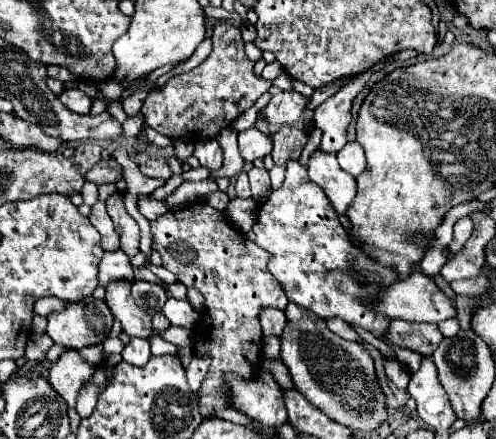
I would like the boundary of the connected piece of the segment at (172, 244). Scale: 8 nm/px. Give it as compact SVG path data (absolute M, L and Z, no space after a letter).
M190 204L190 208L172 210L160 218L156 218L154 222L150 222L150 232L152 232L152 250L156 250L162 256L164 268L170 270L172 274L176 274L184 286L194 286L196 290L200 290L206 300L206 314L198 320L198 324L194 326L194 332L192 332L192 348L194 348L194 352L212 356L210 370L200 386L200 402L198 402L202 416L208 418L212 414L212 410L228 408L226 400L230 400L230 392L222 384L222 374L238 372L238 374L242 374L242 378L252 380L254 372L260 370L262 330L258 324L258 312L262 310L262 306L272 306L272 308L284 310L288 304L288 298L286 298L282 286L278 284L278 280L274 280L274 276L270 276L270 272L266 268L266 260L270 260L266 256L266 250L258 248L254 242L250 242L246 236L242 236L226 220L226 214L214 210L208 204Z

